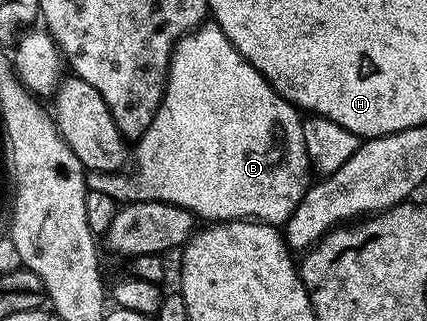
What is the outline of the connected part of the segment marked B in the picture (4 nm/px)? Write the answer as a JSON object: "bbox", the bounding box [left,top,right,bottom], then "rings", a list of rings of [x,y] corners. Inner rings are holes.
{"bbox":[87,22,313,226],"rings":[[[207,22],[196,28],[194,32],[187,32],[176,42],[175,49],[171,52],[171,64],[167,67],[167,84],[163,87],[163,97],[159,103],[157,114],[153,118],[149,130],[145,130],[145,134],[139,137],[134,145],[133,168],[135,164],[135,173],[132,176],[122,176],[110,172],[87,172],[88,189],[101,190],[105,194],[112,196],[117,202],[160,200],[166,204],[176,204],[182,208],[191,209],[196,217],[203,219],[204,216],[207,219],[204,221],[207,222],[254,220],[276,226],[286,225],[287,219],[293,214],[293,210],[297,210],[297,206],[302,202],[303,197],[307,195],[308,187],[313,180],[313,169],[305,150],[304,117],[301,115],[300,109],[294,106],[284,106],[282,103],[277,102],[274,95],[267,94],[267,97],[263,97],[258,96],[255,92],[270,93],[269,82],[236,50],[233,42],[229,42],[229,38],[225,38],[225,34],[221,31],[218,24]],[[191,116],[219,116],[219,132],[211,132],[211,136],[215,136],[215,140],[211,140],[211,136],[207,136],[207,140],[199,140],[199,136],[203,136],[203,132],[191,132]],[[183,132],[191,132],[191,140],[183,140]],[[211,152],[215,152],[215,156],[219,156],[219,204],[215,204],[215,200],[211,200],[211,192],[215,192],[215,180],[211,180],[211,168],[215,168],[215,156],[211,156]]]}

